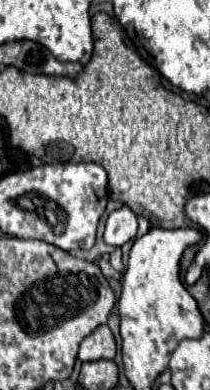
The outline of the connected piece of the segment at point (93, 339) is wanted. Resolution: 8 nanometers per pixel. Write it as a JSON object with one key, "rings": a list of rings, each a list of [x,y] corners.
{"rings":[[[107,324],[97,326],[87,338],[81,342],[81,362],[91,362],[91,360],[113,360],[115,356],[115,338],[109,330]]]}

